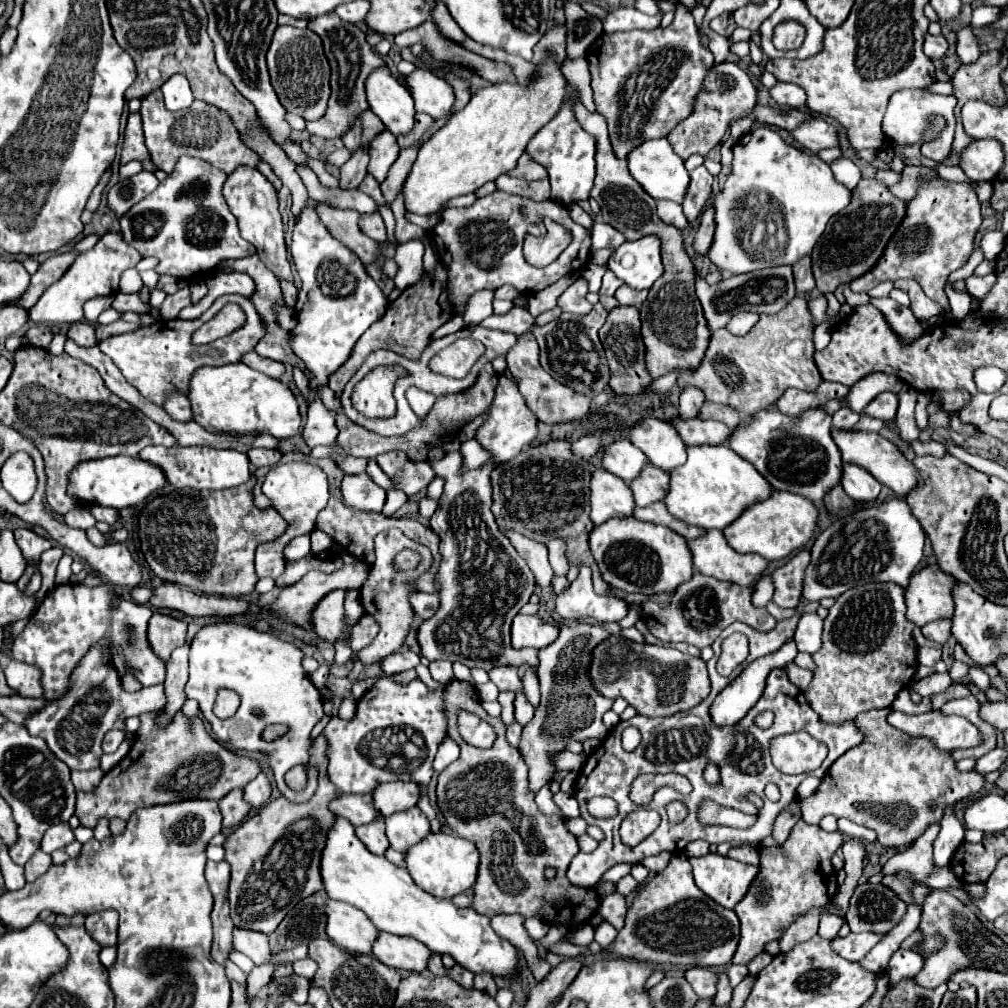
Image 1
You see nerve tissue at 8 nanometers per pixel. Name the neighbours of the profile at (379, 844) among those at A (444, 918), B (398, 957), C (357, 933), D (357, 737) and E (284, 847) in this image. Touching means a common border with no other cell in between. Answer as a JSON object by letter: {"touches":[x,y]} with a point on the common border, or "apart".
{"A":{"touches":[365,845]},"B":"apart","C":"apart","D":"apart","E":"apart"}

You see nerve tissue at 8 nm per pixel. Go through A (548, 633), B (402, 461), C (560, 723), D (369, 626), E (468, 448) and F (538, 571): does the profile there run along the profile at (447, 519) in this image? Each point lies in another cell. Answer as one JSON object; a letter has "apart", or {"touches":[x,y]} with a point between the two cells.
{"A":{"touches":[520,648]},"B":{"touches":[432,467]},"C":{"touches":[538,658]},"D":"apart","E":{"touches":[472,466]},"F":{"touches":[521,556]}}

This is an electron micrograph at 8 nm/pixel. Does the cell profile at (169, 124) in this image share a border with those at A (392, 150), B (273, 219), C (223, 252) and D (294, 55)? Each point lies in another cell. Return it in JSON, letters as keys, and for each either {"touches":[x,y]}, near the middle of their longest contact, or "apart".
{"A":"apart","B":{"touches":[242,164]},"C":{"touches":[200,159]},"D":"apart"}

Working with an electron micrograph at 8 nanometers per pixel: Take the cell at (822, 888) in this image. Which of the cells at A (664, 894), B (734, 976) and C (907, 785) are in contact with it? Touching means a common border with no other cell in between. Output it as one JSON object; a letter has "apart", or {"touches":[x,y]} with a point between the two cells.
{"A":{"touches":[739,934]},"B":{"touches":[738,964]},"C":{"touches":[808,822]}}

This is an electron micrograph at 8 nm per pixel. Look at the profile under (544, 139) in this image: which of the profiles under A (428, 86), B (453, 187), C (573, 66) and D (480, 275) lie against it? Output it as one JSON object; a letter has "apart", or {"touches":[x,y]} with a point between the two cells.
{"A":"apart","B":{"touches":[547,121]},"C":{"touches":[578,91]},"D":{"touches":[559,202]}}

